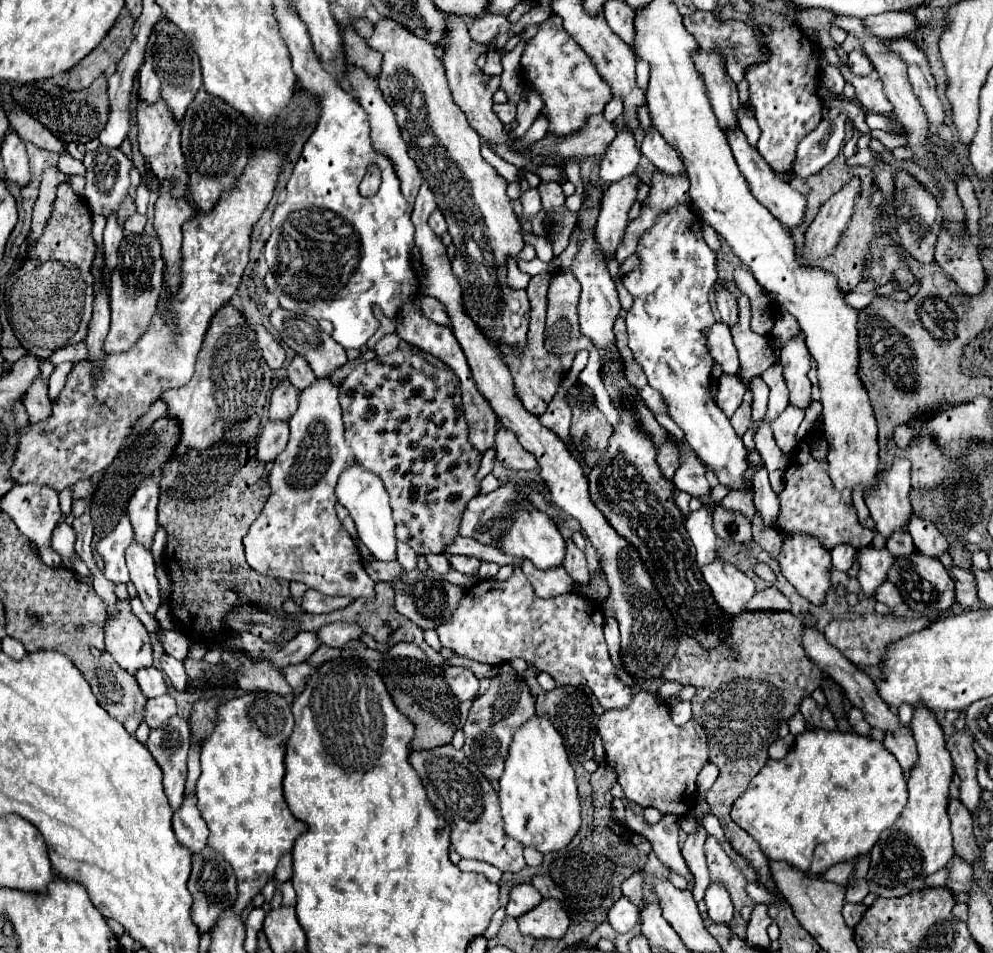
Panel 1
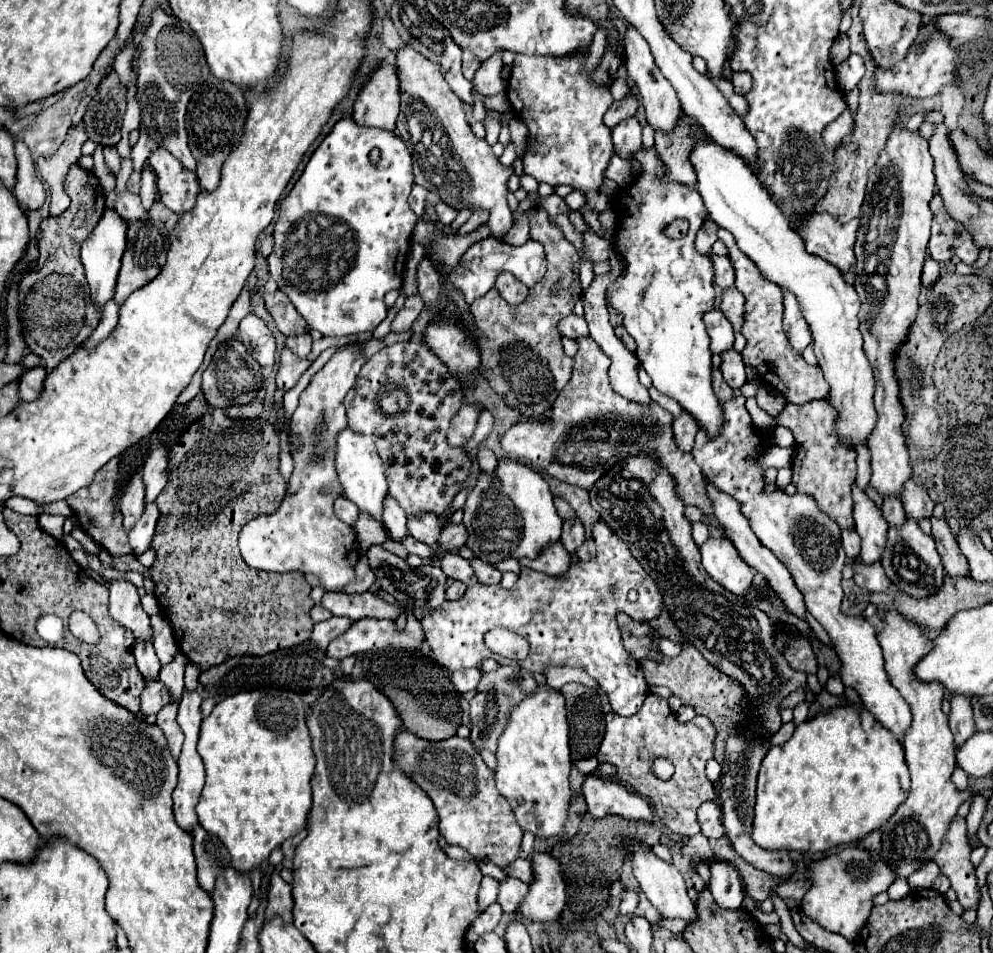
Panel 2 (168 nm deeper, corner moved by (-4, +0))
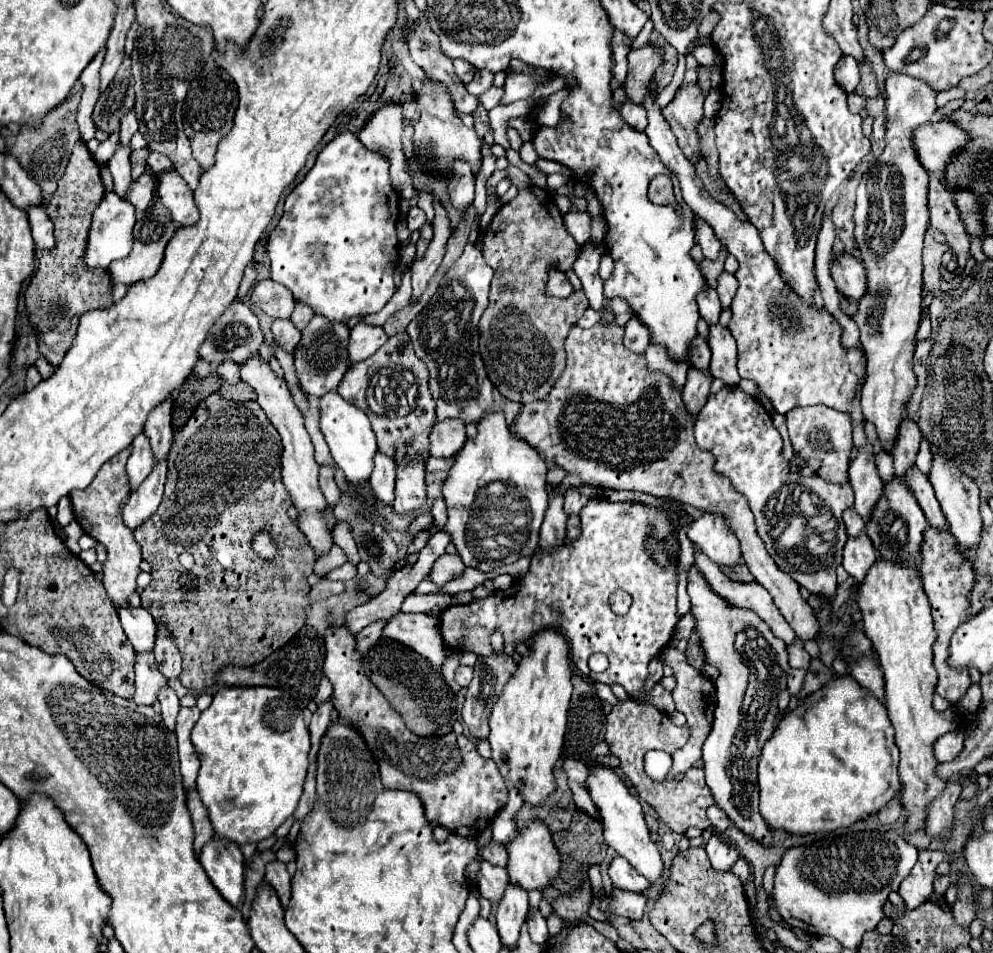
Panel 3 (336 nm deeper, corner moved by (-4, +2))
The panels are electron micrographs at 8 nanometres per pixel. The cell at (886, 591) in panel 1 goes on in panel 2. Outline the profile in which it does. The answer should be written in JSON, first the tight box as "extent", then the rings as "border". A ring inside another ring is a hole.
{"extent":[855,561,891,593],"border":[[[859,561],[857,571],[855,571],[855,583],[859,587],[865,587],[867,591],[873,591],[873,593],[885,593],[891,587],[889,577],[887,577],[887,573],[883,571],[883,567],[879,563],[867,567]]]}

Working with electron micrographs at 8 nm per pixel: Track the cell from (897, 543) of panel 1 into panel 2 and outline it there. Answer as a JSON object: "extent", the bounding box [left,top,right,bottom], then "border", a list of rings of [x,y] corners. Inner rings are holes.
{"extent":[881,497,905,527],"border":[[[885,497],[883,505],[881,505],[881,511],[883,511],[885,521],[891,527],[901,527],[905,523],[905,511],[903,511],[903,505],[897,497]]]}

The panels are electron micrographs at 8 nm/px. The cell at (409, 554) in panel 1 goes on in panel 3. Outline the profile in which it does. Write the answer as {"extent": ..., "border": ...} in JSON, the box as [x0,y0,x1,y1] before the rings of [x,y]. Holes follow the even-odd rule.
{"extent":[371,451,395,503],"border":[[[377,451],[377,455],[373,457],[371,487],[379,501],[393,503],[393,499],[395,499],[395,463],[381,451]]]}

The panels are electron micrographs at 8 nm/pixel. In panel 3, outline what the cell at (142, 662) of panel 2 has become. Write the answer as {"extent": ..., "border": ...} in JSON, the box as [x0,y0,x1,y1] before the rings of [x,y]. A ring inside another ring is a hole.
{"extent":[117,607,157,653],"border":[[[123,607],[117,611],[119,611],[123,631],[125,631],[127,639],[133,643],[135,651],[137,653],[153,651],[157,625],[155,625],[155,619],[151,617],[151,613],[143,607]]]}

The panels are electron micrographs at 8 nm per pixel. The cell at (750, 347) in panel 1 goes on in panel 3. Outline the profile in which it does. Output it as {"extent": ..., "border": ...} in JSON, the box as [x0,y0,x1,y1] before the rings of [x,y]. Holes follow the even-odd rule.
{"extent":[717,271,737,307],"border":[[[723,271],[717,279],[717,293],[719,293],[719,299],[721,299],[723,307],[731,305],[731,299],[733,299],[735,291],[737,291],[737,279],[731,273]]]}

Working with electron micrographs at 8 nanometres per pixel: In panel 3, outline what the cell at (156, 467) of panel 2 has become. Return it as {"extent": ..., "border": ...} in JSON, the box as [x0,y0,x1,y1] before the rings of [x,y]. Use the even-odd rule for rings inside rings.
{"extent":[145,397,173,461],"border":[[[169,397],[165,403],[159,403],[159,407],[149,413],[149,419],[145,423],[145,433],[151,439],[151,447],[157,461],[165,459],[171,449],[173,439],[171,409],[173,409],[173,397]]]}

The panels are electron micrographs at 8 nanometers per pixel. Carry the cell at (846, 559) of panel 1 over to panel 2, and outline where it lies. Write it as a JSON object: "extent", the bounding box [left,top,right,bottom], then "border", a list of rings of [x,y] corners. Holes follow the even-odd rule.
{"extent":[841,531,861,559],"border":[[[841,531],[841,539],[843,539],[843,549],[845,549],[847,559],[857,559],[859,549],[861,549],[859,535],[855,531]]]}

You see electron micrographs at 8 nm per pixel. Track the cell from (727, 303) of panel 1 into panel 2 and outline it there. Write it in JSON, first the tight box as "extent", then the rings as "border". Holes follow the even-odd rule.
{"extent":[711,255,735,291],"border":[[[711,255],[711,261],[715,265],[715,283],[717,287],[721,287],[723,291],[735,285],[735,273],[733,273],[733,265],[729,261],[729,257],[721,257],[721,255]]]}

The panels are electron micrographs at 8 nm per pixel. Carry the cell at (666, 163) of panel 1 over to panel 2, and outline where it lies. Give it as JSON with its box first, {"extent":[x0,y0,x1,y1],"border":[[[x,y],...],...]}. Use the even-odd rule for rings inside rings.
{"extent":[625,25,681,135],"border":[[[627,25],[627,31],[625,31],[625,55],[627,55],[627,73],[639,87],[647,123],[653,127],[653,131],[663,131],[665,135],[673,133],[673,129],[677,125],[677,117],[681,113],[681,103],[677,99],[673,85],[669,85],[669,81],[657,69],[657,63],[653,61],[649,43],[641,37],[641,33],[637,33],[637,29],[633,29],[633,25]]]}

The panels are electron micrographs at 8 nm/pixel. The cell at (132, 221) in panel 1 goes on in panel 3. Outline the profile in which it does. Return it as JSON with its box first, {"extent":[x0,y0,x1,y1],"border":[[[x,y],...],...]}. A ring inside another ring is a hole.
{"extent":[107,143,131,197],"border":[[[119,143],[115,155],[107,161],[107,167],[109,167],[109,171],[111,171],[111,175],[113,175],[113,181],[115,181],[115,193],[117,193],[119,197],[125,197],[125,191],[127,191],[127,187],[131,185],[129,153],[131,153],[131,149],[129,149],[129,147],[123,147],[123,145]]]}

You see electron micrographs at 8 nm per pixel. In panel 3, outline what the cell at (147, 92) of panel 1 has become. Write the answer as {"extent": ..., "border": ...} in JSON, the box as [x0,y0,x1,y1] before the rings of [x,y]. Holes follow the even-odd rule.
{"extent":[147,153,173,175],"border":[[[151,153],[149,159],[147,159],[147,163],[149,163],[149,167],[151,167],[151,171],[155,175],[161,175],[161,173],[173,169],[173,163],[165,155],[161,155],[161,153]]]}

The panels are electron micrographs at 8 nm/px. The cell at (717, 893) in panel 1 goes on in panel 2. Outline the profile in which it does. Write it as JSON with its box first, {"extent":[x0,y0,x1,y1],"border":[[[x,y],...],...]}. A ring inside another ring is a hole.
{"extent":[707,861,745,911],"border":[[[719,861],[711,863],[711,881],[707,889],[711,891],[715,903],[721,909],[729,909],[729,911],[741,909],[745,897],[743,885],[739,873],[729,863],[719,863]]]}

